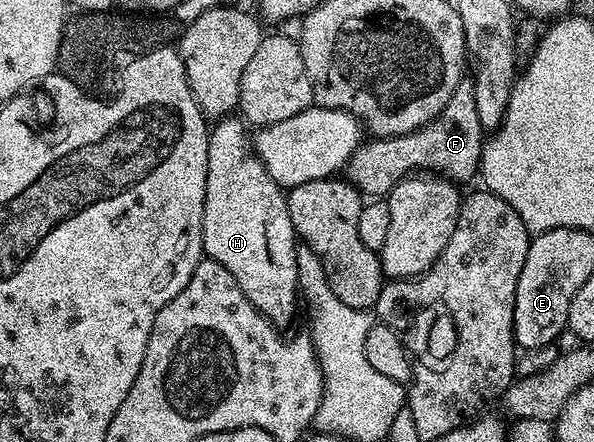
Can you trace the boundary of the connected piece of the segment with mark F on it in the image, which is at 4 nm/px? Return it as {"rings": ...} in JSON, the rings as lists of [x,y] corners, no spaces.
{"rings":[[[462,80],[451,92],[451,100],[435,120],[411,134],[396,134],[390,138],[362,141],[344,166],[347,181],[365,196],[387,196],[403,179],[418,172],[444,176],[454,184],[478,177],[481,168],[483,131],[479,112],[475,112],[475,92],[472,81]]]}

